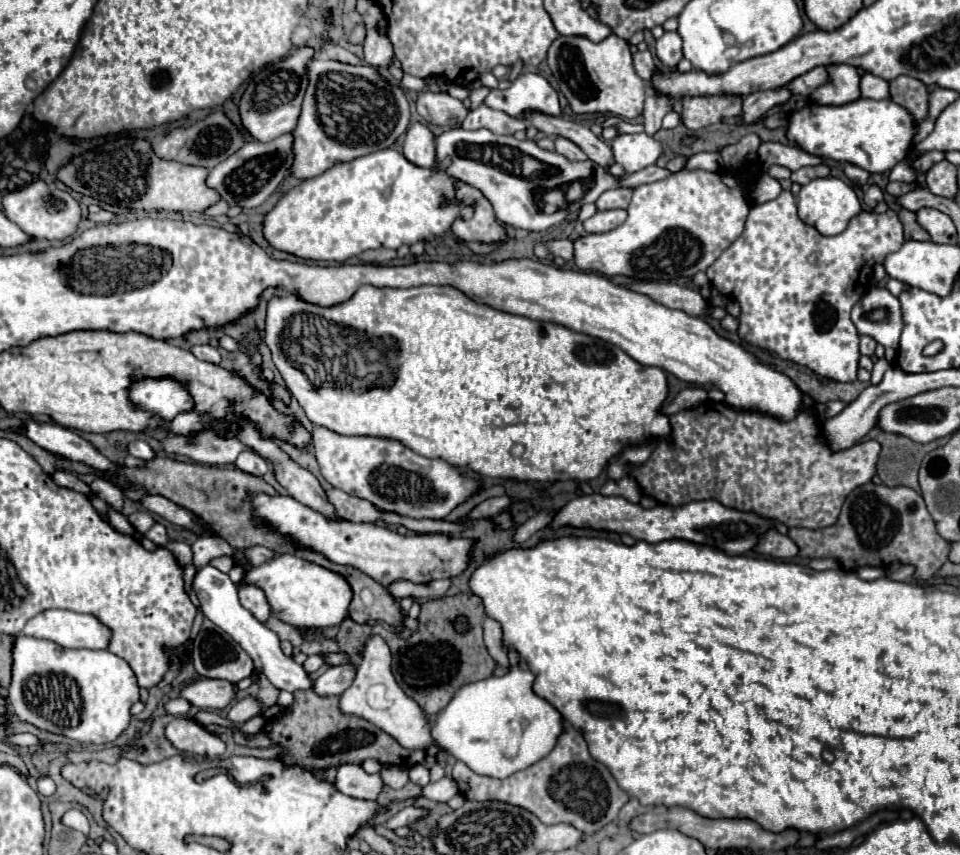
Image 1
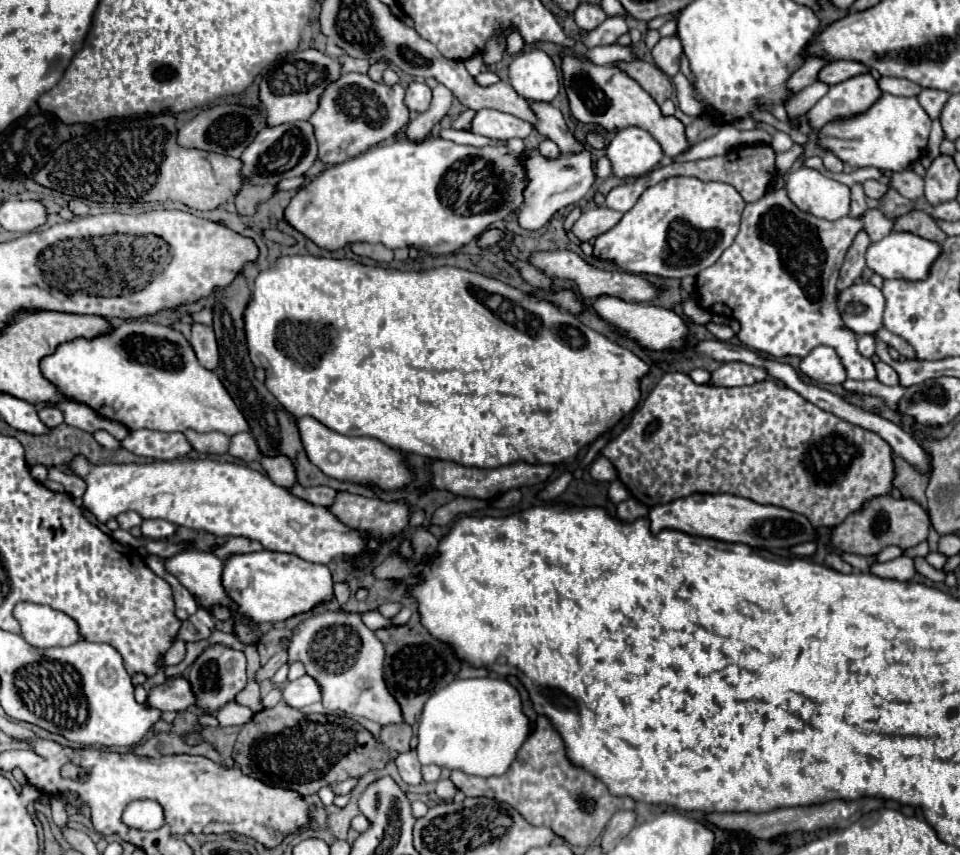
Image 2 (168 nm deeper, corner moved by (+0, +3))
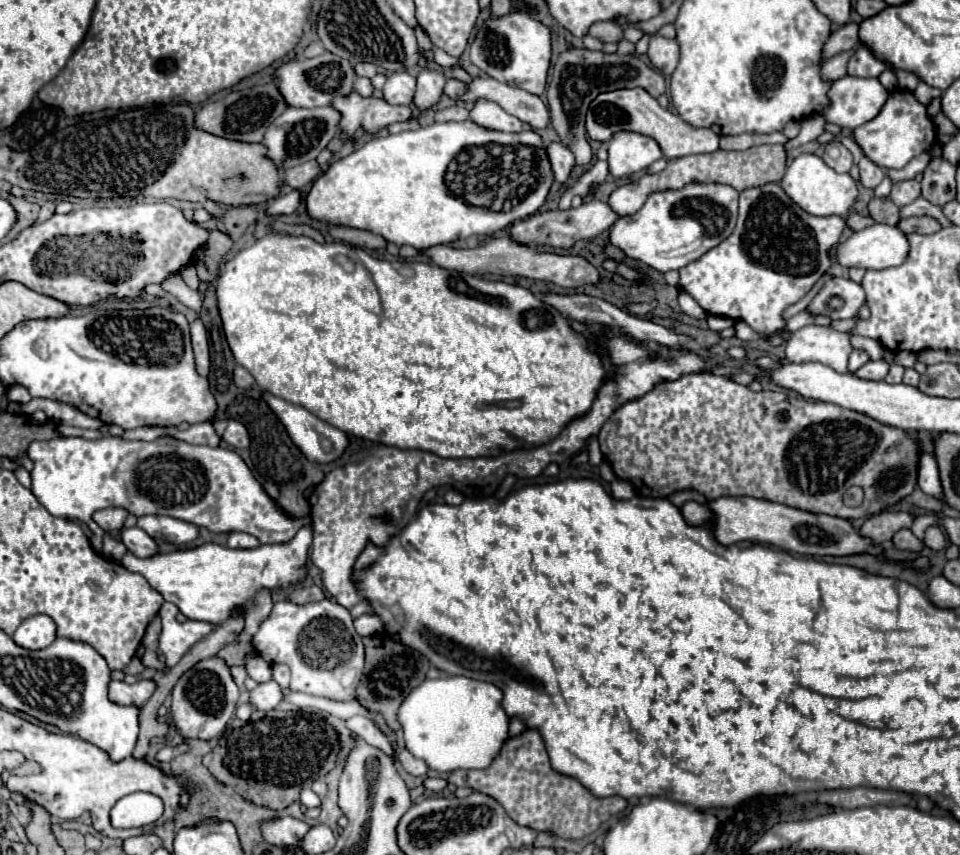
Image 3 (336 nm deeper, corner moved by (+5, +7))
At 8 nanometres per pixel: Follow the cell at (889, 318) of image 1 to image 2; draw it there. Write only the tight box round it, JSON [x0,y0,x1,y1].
[837,283,885,335]

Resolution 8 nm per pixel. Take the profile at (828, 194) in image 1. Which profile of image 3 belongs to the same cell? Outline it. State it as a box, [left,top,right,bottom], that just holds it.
[780,153,858,217]

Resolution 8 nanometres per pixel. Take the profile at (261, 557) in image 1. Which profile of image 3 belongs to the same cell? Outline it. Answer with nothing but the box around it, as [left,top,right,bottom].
[228,533,260,549]

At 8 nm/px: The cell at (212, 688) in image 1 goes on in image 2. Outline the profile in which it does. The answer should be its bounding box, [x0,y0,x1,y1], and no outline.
[147,677,195,711]

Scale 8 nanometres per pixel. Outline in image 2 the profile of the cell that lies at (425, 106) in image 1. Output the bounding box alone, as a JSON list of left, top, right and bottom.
[405,81,431,111]

